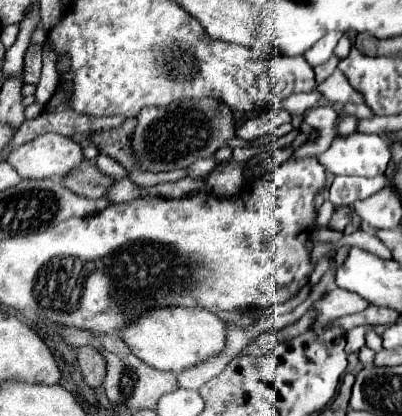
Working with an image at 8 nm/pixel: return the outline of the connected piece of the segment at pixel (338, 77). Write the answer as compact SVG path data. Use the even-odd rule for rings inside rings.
M337 70L335 74L331 74L325 82L321 82L317 86L317 90L321 92L323 100L329 102L329 104L347 104L347 102L361 104L361 102L365 102L363 94L359 90L355 90L347 82L347 78L345 78L345 74L341 70Z

